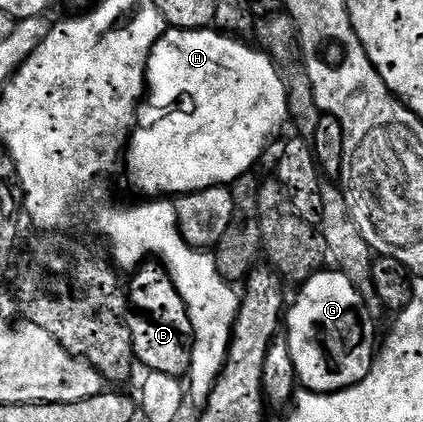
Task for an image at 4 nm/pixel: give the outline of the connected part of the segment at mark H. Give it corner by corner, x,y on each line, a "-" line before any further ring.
173,27
167,28
166,32
163,33
161,39
157,41
156,44
152,47
152,55
148,59
148,67
146,68
146,87
148,90
148,101
150,97
150,101
155,105
158,109
171,109
171,113
167,115
167,117
158,117
154,122
151,123
150,129
141,129
141,127
135,128
133,130
132,136
128,142
128,148
124,153
124,169
126,165
126,169
130,172
130,177
135,181
136,184
139,185
140,188
143,189
147,194
145,195
150,199
158,199
163,195
170,195
166,193
174,193
173,195
181,195
184,193
195,193
196,191
200,191
201,189
207,189
208,187
212,187
213,185
225,185
229,186
231,183
238,180
238,178
243,177
245,173
251,172
255,167
254,164
257,163
258,160
262,157
262,152
266,149
266,144
269,143
270,140
274,137
274,132
277,131
278,128
281,127
282,124
287,124
288,121
288,110
286,108
286,88
284,87
284,83
282,82
282,77
278,73
278,68
274,65
274,61
270,58
267,53
263,53
261,48
255,47
253,44
245,45
245,40
239,39
234,35
227,35
225,32
219,31
214,27
207,27
204,29
176,29

